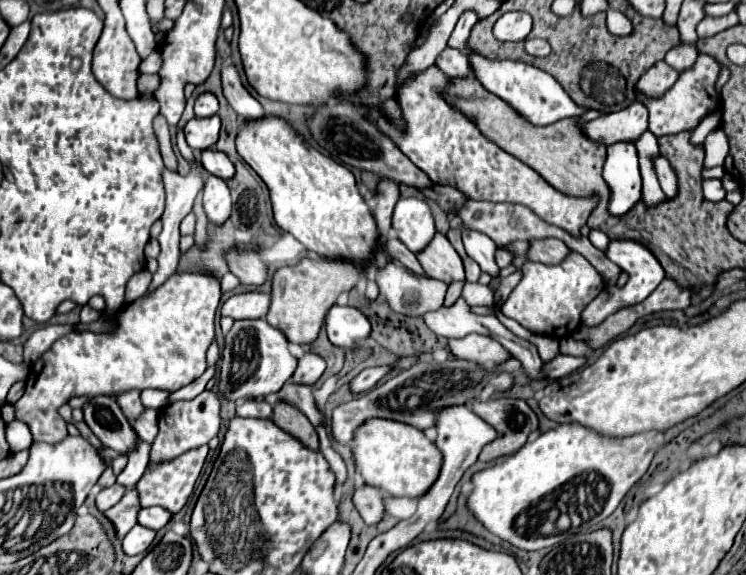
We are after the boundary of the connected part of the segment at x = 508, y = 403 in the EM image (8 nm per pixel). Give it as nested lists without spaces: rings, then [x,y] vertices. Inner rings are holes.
[[[488,399],[488,401],[474,401],[472,411],[492,425],[498,437],[488,443],[482,453],[480,461],[492,461],[502,455],[512,455],[518,447],[522,447],[532,431],[538,429],[538,419],[534,411],[522,399]]]

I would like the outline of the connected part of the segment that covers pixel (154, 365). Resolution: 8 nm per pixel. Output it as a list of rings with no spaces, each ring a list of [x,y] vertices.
[[[174,273],[154,291],[120,309],[112,335],[72,331],[60,337],[32,365],[26,391],[14,403],[16,419],[30,427],[34,441],[60,443],[68,435],[66,421],[58,415],[62,399],[44,397],[42,405],[36,405],[34,395],[68,395],[70,401],[80,395],[118,397],[132,389],[176,391],[192,383],[206,369],[206,349],[214,339],[214,315],[220,295],[220,281],[212,275]]]

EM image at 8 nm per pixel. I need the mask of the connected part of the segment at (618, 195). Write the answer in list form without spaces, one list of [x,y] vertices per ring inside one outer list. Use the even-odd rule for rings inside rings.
[[[624,141],[608,147],[604,179],[610,183],[612,191],[608,211],[612,215],[624,215],[628,207],[632,207],[640,199],[642,191],[642,177],[634,143]]]

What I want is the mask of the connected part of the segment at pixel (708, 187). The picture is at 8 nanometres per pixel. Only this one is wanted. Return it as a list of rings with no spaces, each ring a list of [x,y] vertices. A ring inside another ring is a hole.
[[[721,179],[704,180],[702,183],[704,197],[712,202],[718,202],[726,197],[726,192],[722,187]]]

